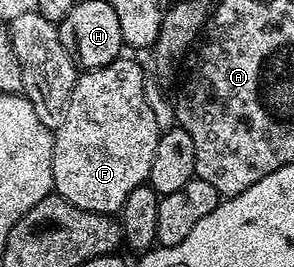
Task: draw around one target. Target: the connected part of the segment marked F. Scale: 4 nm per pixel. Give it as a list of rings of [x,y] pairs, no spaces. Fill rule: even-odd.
[[[127,57],[115,58],[96,70],[83,70],[76,77],[65,120],[61,120],[53,134],[54,193],[82,210],[112,216],[118,215],[125,204],[125,196],[129,196],[133,188],[147,182],[149,164],[153,164],[153,152],[157,152],[157,140],[161,133],[149,108],[149,100],[145,100],[144,67]]]

